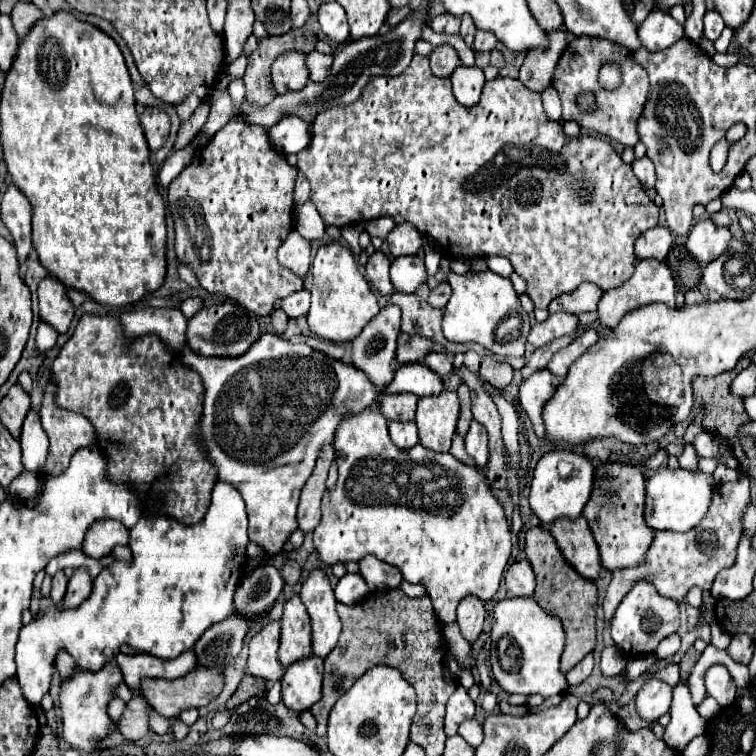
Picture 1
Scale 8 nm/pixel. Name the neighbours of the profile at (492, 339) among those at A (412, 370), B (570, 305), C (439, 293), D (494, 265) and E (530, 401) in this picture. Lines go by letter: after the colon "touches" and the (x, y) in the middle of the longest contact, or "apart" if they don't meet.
A: apart
B: apart
C: touches (450, 294)
D: touches (498, 273)
E: apart

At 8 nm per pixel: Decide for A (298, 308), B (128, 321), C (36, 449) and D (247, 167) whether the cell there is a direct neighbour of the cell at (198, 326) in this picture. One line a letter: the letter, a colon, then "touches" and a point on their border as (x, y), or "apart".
A: apart
B: touches (186, 331)
C: apart
D: touches (242, 306)

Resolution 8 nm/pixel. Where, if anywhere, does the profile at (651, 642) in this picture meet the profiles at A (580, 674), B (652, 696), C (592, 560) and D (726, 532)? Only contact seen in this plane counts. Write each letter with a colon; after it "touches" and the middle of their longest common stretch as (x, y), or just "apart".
A: apart
B: apart
C: apart
D: touches (655, 590)

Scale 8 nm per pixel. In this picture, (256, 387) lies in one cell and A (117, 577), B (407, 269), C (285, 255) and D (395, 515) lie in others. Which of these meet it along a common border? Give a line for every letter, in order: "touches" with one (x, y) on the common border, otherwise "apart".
A: touches (244, 503)
B: apart
C: apart
D: touches (351, 413)

